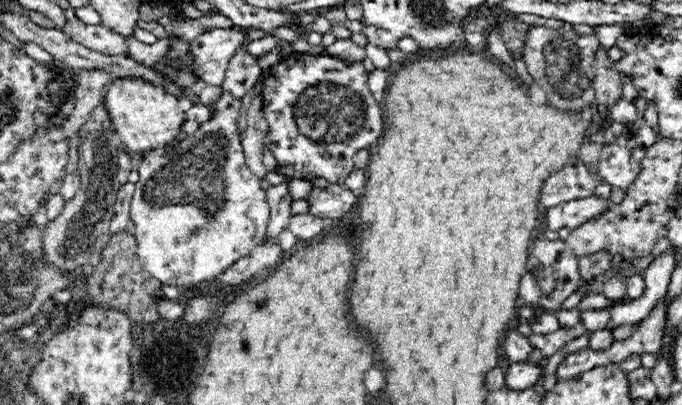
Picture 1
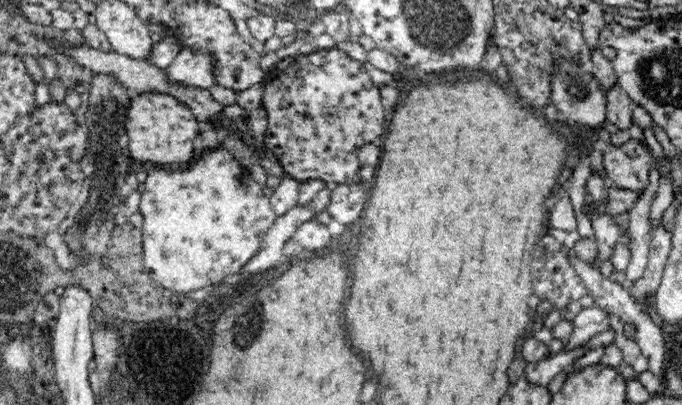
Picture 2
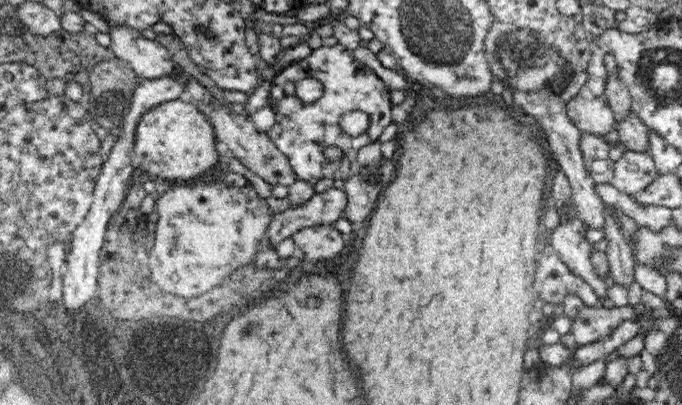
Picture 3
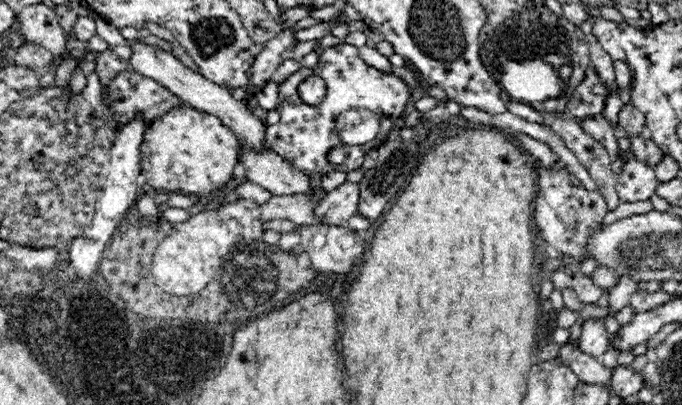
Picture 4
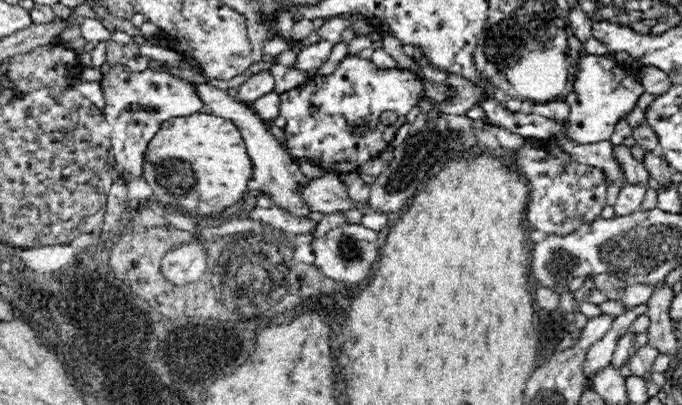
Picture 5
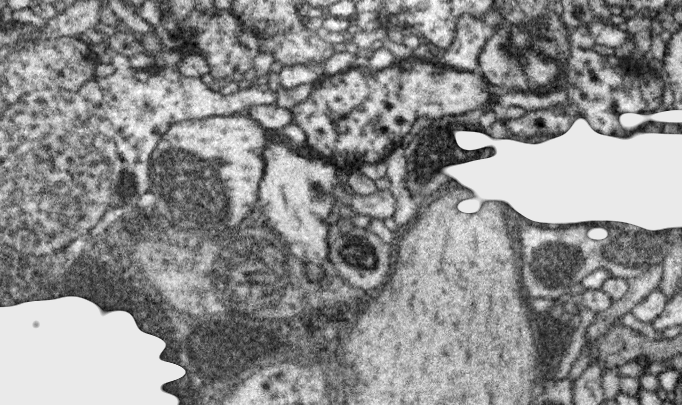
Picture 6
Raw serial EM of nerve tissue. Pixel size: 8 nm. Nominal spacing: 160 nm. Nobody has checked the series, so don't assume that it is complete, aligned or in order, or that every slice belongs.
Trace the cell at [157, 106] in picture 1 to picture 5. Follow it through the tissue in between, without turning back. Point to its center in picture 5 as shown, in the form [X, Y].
[201, 163]

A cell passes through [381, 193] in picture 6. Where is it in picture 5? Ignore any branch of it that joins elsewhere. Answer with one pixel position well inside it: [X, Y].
[328, 195]

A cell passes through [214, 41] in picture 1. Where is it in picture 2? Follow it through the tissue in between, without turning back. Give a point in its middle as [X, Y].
[190, 69]

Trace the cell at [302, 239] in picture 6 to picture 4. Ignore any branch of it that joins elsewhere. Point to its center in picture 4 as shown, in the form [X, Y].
[195, 91]

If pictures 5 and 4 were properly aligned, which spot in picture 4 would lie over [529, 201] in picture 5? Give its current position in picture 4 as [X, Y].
[529, 201]

